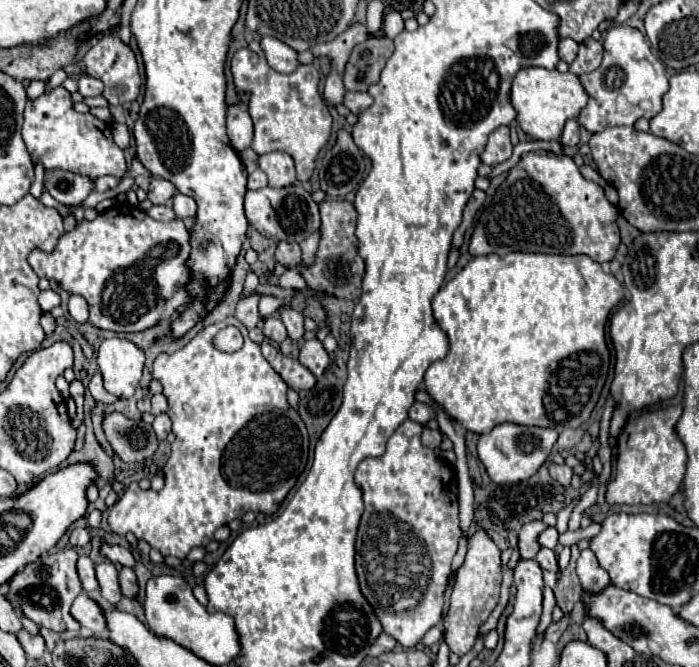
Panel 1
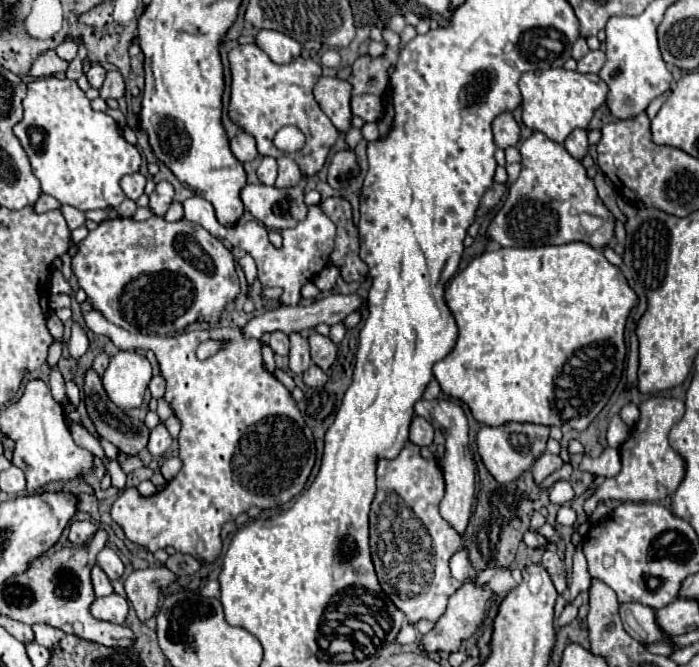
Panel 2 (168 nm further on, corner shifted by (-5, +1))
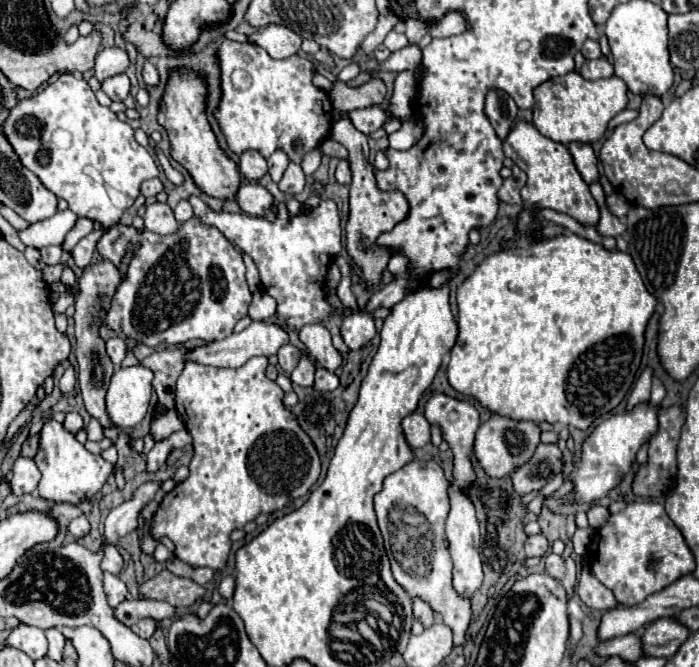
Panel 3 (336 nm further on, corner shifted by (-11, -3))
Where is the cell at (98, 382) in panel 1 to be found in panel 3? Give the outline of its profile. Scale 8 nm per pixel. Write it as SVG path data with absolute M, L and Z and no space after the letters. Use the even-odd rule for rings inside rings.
M110 338L110 340L106 342L106 350L108 350L108 356L112 358L114 366L116 366L116 368L120 368L120 362L124 360L126 350L128 350L126 340L124 340L124 338Z

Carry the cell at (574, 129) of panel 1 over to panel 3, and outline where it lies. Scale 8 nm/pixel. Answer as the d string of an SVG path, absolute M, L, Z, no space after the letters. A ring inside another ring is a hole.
M572 142L568 146L572 158L576 160L576 168L582 176L582 180L586 184L594 184L600 180L598 176L598 160L596 160L596 154L594 150L590 148L590 144L582 144L582 142Z

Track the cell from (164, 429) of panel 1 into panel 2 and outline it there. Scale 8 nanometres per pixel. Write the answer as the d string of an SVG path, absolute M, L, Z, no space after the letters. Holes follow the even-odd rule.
M158 424L158 426L150 432L148 450L150 450L152 454L164 454L170 444L172 444L172 438L170 438L166 426L164 426L164 424Z

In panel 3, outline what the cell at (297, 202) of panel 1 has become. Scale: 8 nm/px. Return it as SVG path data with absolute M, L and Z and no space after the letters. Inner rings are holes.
M240 184L236 202L250 216L268 216L272 212L272 196L260 184Z

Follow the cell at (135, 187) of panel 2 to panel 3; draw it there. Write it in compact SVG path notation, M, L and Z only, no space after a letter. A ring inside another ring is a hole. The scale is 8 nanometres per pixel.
M152 178L152 180L146 180L140 190L142 190L142 194L148 198L148 196L156 196L158 192L162 192L164 186L162 186L162 182L160 182L158 178Z

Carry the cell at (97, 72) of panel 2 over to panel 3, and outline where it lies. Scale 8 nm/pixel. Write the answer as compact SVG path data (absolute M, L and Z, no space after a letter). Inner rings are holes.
M112 46L112 48L104 48L96 54L96 64L94 64L94 76L104 82L110 76L116 76L120 72L124 72L130 64L128 52L124 48Z

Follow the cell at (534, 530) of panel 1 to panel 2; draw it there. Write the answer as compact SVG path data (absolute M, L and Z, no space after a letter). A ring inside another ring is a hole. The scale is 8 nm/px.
M564 504L564 506L558 510L556 524L562 524L562 526L574 526L574 522L576 522L576 512L570 508L570 504Z

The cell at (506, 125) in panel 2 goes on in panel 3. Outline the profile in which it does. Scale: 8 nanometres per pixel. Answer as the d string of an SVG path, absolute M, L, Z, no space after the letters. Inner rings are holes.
M490 90L486 94L484 112L486 112L488 120L492 122L496 134L504 140L504 136L510 132L510 128L512 128L512 124L516 120L518 106L504 90Z

